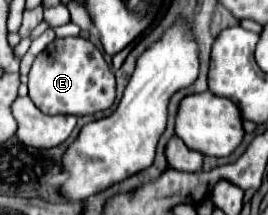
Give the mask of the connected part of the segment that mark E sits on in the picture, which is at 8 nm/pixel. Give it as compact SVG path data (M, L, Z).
M86 37L54 39L36 59L28 73L28 91L34 105L44 115L94 115L112 107L116 99L114 71L104 61L100 49Z

